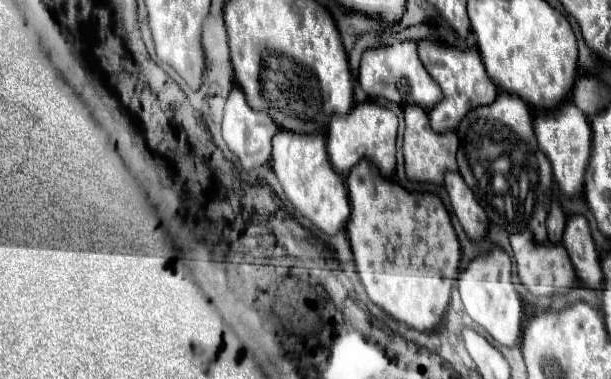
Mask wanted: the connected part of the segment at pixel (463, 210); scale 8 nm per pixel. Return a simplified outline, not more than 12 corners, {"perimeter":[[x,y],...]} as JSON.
{"perimeter":[[445,173],[451,207],[467,237],[487,233],[487,215],[459,173]]}

